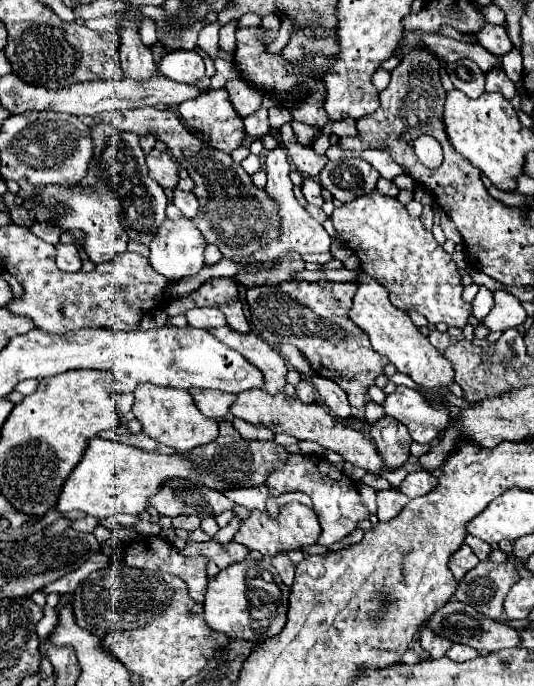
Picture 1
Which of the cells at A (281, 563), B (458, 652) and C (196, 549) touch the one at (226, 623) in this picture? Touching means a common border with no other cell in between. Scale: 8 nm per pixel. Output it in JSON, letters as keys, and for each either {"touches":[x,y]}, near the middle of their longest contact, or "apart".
{"A":{"touches":[278,574]},"B":"apart","C":{"touches":[227,567]}}

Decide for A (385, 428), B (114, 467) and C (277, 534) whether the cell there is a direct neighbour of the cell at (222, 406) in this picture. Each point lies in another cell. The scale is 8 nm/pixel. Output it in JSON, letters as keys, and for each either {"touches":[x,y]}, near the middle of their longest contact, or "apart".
{"A":"apart","B":"apart","C":"apart"}

